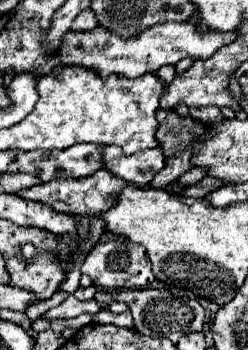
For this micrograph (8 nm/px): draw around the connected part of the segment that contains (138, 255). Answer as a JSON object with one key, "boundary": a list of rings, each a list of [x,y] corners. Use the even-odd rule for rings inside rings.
{"boundary":[[[101,237],[93,251],[87,255],[81,273],[89,275],[95,285],[103,289],[139,289],[149,287],[155,281],[151,271],[151,261],[141,245],[131,245],[131,241],[123,241],[123,237]]]}

